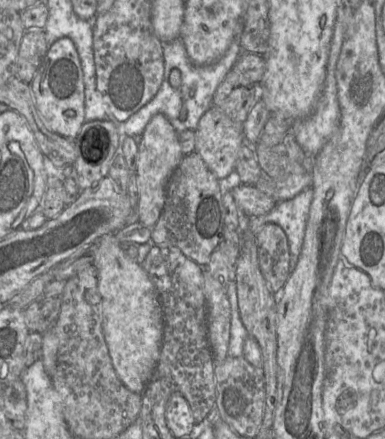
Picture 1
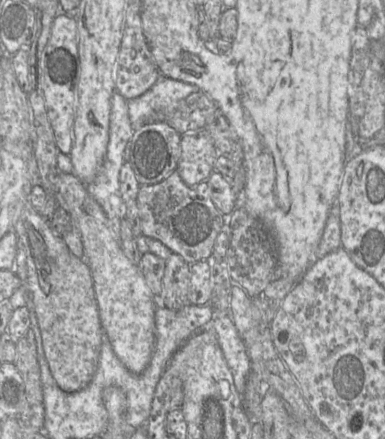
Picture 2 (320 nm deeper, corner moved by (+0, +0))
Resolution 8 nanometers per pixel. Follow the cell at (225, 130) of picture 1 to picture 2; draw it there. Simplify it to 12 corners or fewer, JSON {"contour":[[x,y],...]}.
{"contour":[[206,129],[181,137],[176,171],[188,186],[206,181],[217,152]]}

